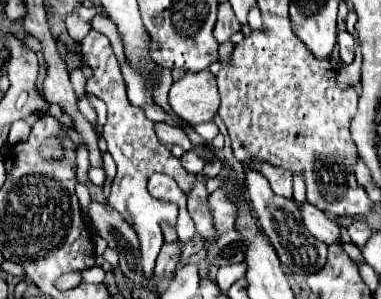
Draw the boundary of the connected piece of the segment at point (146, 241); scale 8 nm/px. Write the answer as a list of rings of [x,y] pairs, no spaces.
[[[91,29],[89,35],[81,41],[81,47],[83,47],[85,61],[93,69],[93,77],[87,81],[87,93],[97,95],[107,105],[107,123],[103,127],[103,139],[107,141],[107,151],[113,155],[115,165],[117,165],[117,175],[113,179],[107,205],[113,207],[115,211],[119,211],[123,215],[123,219],[135,229],[135,233],[139,237],[143,277],[151,279],[153,269],[155,269],[155,259],[163,245],[161,223],[165,221],[169,225],[175,225],[177,223],[177,207],[173,203],[161,203],[161,201],[153,199],[147,191],[147,181],[153,173],[167,173],[187,193],[191,189],[195,177],[189,175],[181,167],[179,159],[175,159],[171,155],[171,147],[159,143],[159,139],[153,131],[153,121],[149,121],[145,117],[143,109],[131,105],[131,101],[127,99],[125,79],[121,75],[121,69],[119,69],[119,63],[117,63],[117,57],[113,53],[109,39],[103,33],[97,33],[95,29]]]

